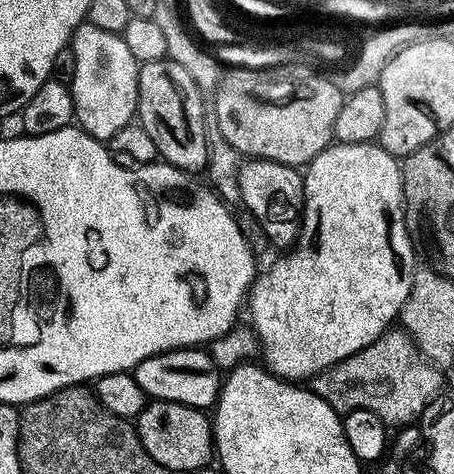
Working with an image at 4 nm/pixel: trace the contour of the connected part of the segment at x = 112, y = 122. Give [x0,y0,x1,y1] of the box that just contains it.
[68,24,139,140]

